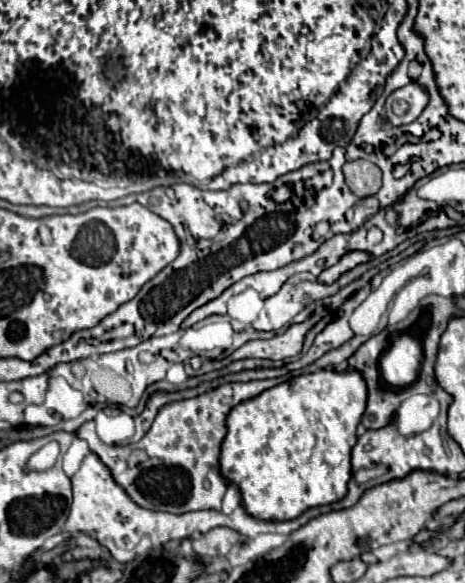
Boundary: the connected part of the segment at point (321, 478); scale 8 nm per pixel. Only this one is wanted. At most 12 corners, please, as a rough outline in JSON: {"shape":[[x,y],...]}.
{"shape":[[321,369],[233,407],[247,513],[343,499],[367,389]]}

